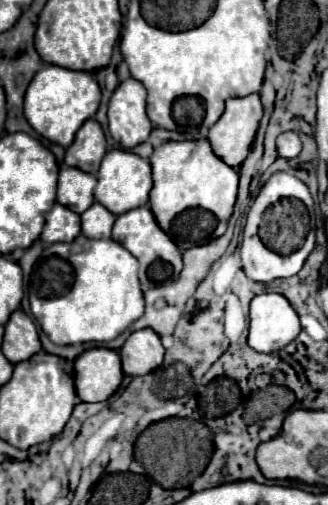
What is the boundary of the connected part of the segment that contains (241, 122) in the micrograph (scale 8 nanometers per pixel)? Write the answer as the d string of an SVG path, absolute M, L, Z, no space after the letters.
M250 94L244 98L230 98L226 102L226 110L220 120L210 128L208 140L218 158L222 158L228 166L238 168L254 142L256 130L262 118L262 102L258 94Z

